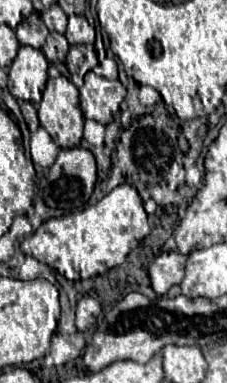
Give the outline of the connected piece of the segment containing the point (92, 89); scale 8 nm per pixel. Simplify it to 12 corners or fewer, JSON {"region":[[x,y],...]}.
{"region":[[85,75],[83,117],[113,121],[125,97],[121,81]]}

